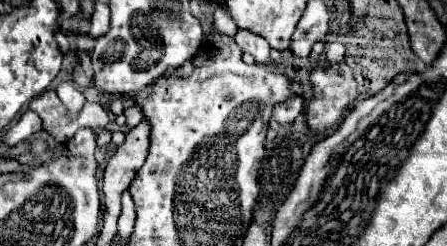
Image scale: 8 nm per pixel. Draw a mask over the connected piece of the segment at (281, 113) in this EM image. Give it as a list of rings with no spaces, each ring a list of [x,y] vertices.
[[[295,96],[291,100],[285,100],[285,102],[279,102],[275,104],[273,108],[273,118],[279,122],[279,124],[291,124],[301,112],[303,112],[303,104],[305,100],[301,96]]]

